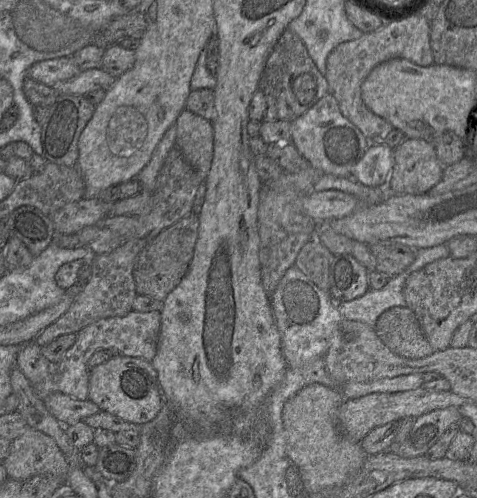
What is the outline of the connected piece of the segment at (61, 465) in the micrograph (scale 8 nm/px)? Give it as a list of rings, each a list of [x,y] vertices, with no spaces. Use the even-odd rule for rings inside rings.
[[[31,428],[12,442],[9,455],[2,463],[8,478],[21,482],[36,476],[54,476],[66,482],[70,468],[70,464],[55,441],[48,435]]]

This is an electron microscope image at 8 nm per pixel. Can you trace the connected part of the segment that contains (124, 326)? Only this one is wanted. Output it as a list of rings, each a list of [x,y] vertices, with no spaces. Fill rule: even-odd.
[[[132,310],[125,316],[101,319],[82,328],[77,333],[74,344],[66,351],[57,365],[57,392],[81,401],[89,400],[88,362],[99,350],[109,350],[115,355],[137,357],[151,362],[157,353],[160,326],[160,312]]]

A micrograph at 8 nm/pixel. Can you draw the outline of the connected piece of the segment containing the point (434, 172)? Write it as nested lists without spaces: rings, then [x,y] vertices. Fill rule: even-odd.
[[[406,138],[394,147],[394,166],[388,181],[395,195],[417,195],[428,192],[442,178],[443,164],[431,142]]]

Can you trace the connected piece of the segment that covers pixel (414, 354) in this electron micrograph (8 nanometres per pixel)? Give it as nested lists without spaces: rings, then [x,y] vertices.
[[[394,306],[378,317],[374,331],[394,354],[407,359],[421,359],[434,351],[422,328],[407,306]]]

